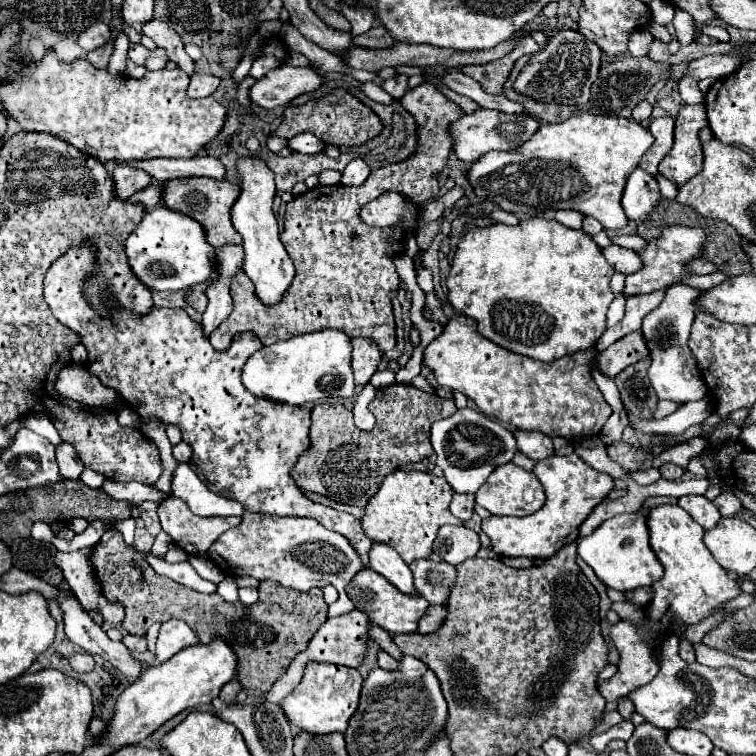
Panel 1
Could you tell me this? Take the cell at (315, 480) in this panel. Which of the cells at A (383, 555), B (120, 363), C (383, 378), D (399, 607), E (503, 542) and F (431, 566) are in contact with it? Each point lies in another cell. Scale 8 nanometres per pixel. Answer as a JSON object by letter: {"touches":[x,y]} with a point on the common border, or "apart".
{"A":"apart","B":{"touches":[302,454]},"C":{"touches":[385,385]},"D":"apart","E":"apart","F":"apart"}

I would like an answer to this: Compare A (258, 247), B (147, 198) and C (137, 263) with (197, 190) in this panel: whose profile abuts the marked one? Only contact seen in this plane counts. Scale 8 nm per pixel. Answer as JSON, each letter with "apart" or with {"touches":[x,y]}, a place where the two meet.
{"A":{"touches":[231,217]},"B":{"touches":[162,192]},"C":{"touches":[194,219]}}

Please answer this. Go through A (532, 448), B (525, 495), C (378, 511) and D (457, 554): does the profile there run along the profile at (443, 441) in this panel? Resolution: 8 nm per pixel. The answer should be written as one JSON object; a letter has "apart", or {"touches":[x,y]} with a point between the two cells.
{"A":{"touches":[515,440]},"B":{"touches":[490,474]},"C":{"touches":[449,484]},"D":"apart"}

